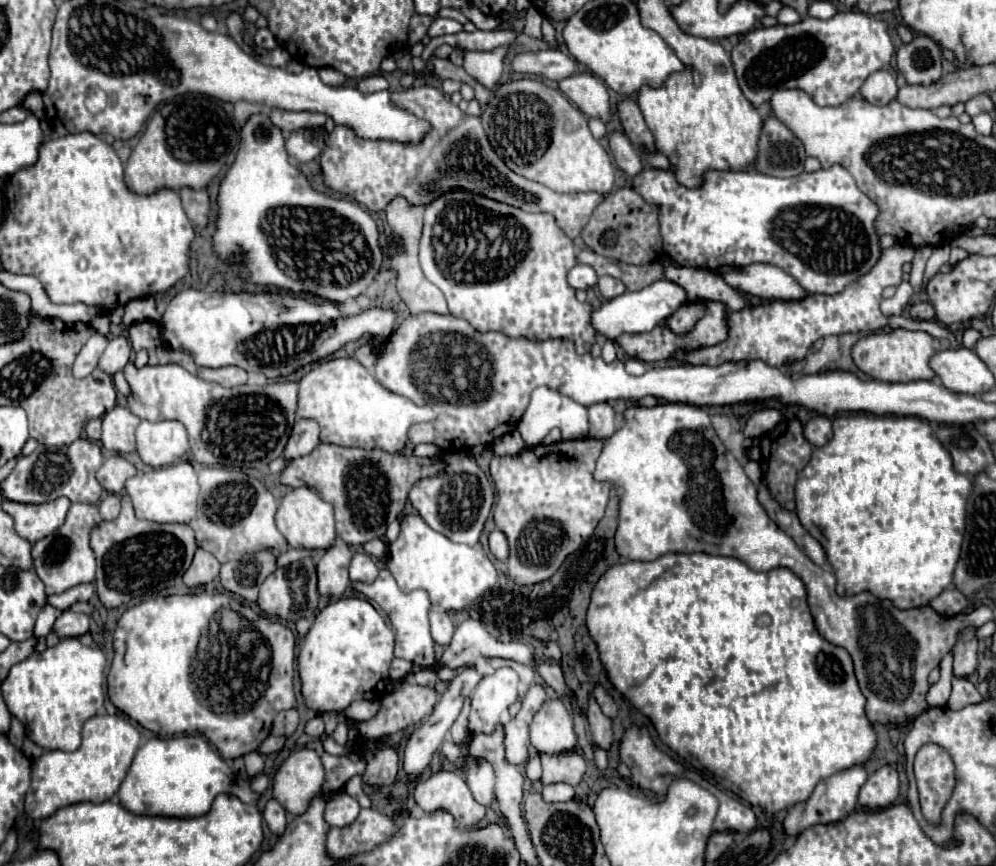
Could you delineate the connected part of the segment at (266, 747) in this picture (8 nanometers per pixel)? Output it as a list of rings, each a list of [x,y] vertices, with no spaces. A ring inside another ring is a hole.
[[[269,735],[260,745],[258,752],[262,754],[271,754],[279,752],[284,748],[286,737],[276,737]]]

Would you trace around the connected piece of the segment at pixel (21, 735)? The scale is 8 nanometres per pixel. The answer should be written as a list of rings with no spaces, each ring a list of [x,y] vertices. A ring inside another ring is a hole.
[[[15,717],[11,718],[10,731],[8,733],[9,741],[17,748],[21,749],[26,738],[25,727]]]

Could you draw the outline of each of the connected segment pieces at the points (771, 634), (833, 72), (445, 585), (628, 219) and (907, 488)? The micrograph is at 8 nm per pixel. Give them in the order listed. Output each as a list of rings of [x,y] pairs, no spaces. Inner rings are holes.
[[[669,552],[653,562],[615,564],[601,576],[601,580],[597,580],[593,588],[591,604],[587,610],[587,630],[597,644],[599,658],[607,672],[609,682],[615,686],[617,692],[621,692],[627,700],[631,700],[631,704],[653,722],[661,742],[665,742],[683,760],[689,760],[693,768],[697,770],[705,768],[715,776],[721,776],[725,788],[735,792],[751,806],[759,806],[771,814],[783,808],[791,808],[793,804],[807,800],[819,780],[829,778],[831,774],[851,768],[855,764],[863,764],[875,748],[877,734],[865,716],[865,696],[857,686],[851,656],[849,652],[845,652],[845,648],[833,646],[819,636],[811,612],[807,608],[805,586],[801,578],[795,576],[789,568],[755,572],[737,558],[711,556],[705,552],[693,552],[693,554]],[[761,616],[769,616],[769,626],[761,626]]]
[[[839,12],[829,20],[803,18],[793,26],[757,28],[741,38],[733,48],[731,60],[737,82],[745,98],[759,108],[767,104],[779,88],[799,88],[811,96],[817,106],[837,106],[853,98],[871,72],[891,62],[895,52],[887,24],[863,12]]]
[[[409,514],[401,520],[401,532],[397,540],[389,544],[387,566],[403,592],[417,588],[427,590],[431,602],[443,610],[463,610],[497,582],[495,566],[481,544],[465,546],[451,542],[449,538],[431,530],[419,514]]]
[[[619,188],[605,196],[595,208],[589,224],[583,228],[583,242],[597,254],[621,260],[625,264],[649,264],[663,256],[661,234],[659,234],[659,208],[647,204],[633,188]]]
[[[845,414],[833,420],[833,438],[813,450],[809,464],[799,472],[797,486],[795,486],[795,500],[797,500],[797,518],[801,520],[803,528],[825,548],[827,562],[835,570],[837,576],[837,594],[839,596],[855,596],[859,592],[871,592],[877,598],[891,600],[893,606],[901,610],[927,606],[935,596],[939,596],[945,588],[953,582],[953,570],[959,560],[963,532],[965,532],[965,504],[971,492],[971,480],[965,474],[953,470],[949,452],[933,438],[933,430],[927,422],[917,418],[897,418],[897,416],[873,416],[873,414]]]

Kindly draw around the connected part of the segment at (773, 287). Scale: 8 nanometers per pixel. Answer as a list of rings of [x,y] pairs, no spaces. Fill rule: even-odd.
[[[771,264],[721,268],[719,274],[729,286],[763,300],[803,300],[809,296],[793,276]]]

